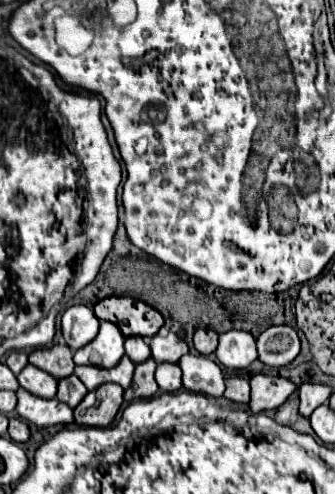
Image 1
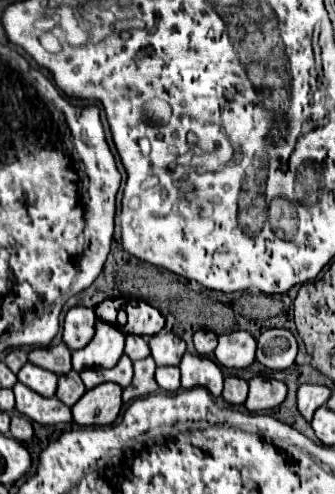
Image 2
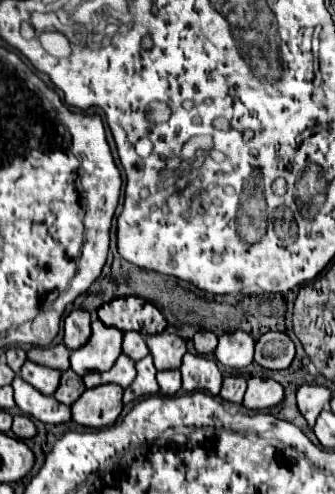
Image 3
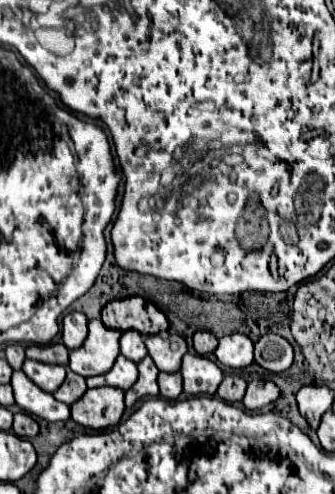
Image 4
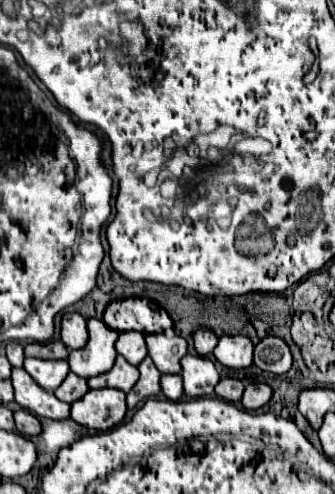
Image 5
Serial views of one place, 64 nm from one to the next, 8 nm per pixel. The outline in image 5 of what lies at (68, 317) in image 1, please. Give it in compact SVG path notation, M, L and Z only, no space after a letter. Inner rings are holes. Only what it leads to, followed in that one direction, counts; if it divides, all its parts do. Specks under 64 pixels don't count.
M66 312L62 316L62 342L68 348L82 348L88 342L88 330L86 330L86 320L80 314L70 314Z

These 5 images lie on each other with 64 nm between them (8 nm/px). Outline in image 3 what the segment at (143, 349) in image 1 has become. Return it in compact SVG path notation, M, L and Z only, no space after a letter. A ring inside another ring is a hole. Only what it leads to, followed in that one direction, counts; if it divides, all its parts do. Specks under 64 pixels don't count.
M126 332L124 334L124 344L122 344L122 352L126 356L130 356L134 362L142 360L144 356L148 356L148 346L144 342L144 336L140 336L140 332Z

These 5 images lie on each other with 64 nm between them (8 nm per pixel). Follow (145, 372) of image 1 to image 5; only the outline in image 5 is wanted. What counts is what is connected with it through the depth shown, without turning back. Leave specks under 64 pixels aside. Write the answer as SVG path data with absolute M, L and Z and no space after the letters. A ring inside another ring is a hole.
M146 356L140 364L138 364L138 370L140 370L140 380L136 382L136 386L128 392L128 408L136 408L142 400L146 398L154 398L160 394L160 372L158 368L154 366L154 362Z

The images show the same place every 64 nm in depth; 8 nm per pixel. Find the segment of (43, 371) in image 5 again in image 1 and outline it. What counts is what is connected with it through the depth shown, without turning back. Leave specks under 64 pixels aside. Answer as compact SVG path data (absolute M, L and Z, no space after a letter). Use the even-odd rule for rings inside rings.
M28 364L18 374L18 382L20 382L22 388L26 388L28 392L32 392L34 396L40 396L40 398L54 398L56 396L58 380L52 374L44 372L44 370L38 370L32 364Z

